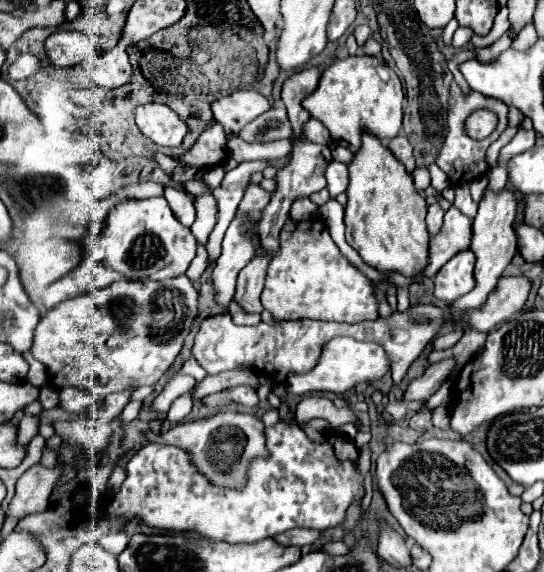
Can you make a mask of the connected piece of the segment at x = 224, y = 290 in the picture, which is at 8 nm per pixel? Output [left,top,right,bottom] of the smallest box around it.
[211,214,257,308]

